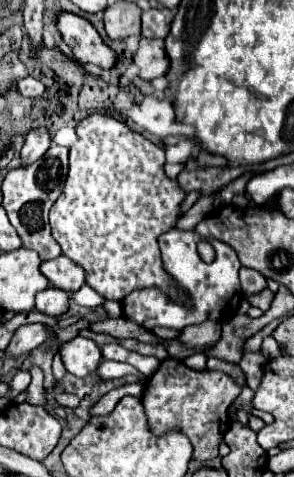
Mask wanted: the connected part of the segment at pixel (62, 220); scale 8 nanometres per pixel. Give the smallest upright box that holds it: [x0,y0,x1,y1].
[50,114,190,302]

